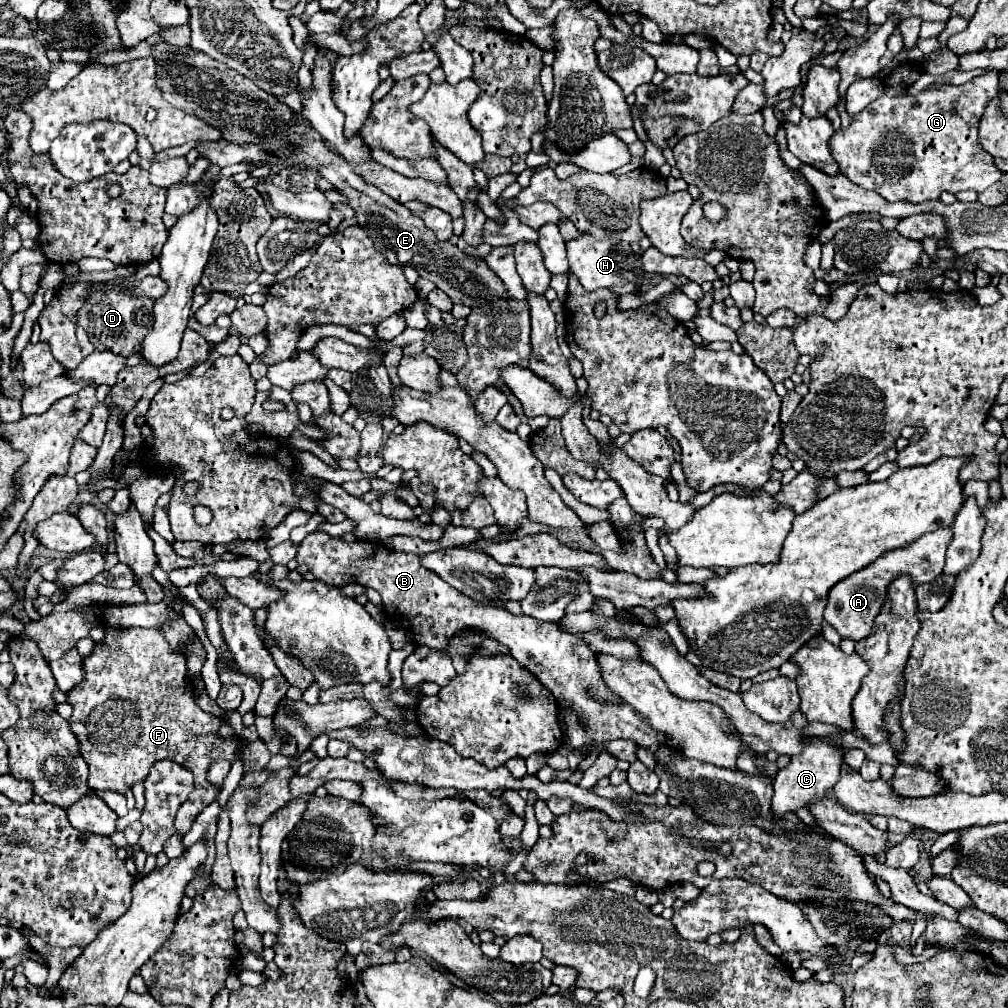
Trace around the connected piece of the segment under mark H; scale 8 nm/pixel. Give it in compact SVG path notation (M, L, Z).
M581 235L581 239L567 243L567 259L571 273L579 279L585 291L607 287L617 297L621 297L627 293L637 293L643 285L645 271L641 269L641 255L633 253L631 245L625 241L617 241L617 239L597 241L591 235Z

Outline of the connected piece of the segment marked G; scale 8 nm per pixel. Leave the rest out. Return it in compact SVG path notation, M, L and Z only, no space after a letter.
M899 65L885 75L885 91L881 97L871 101L863 111L851 115L851 125L839 129L829 139L829 149L835 161L855 185L877 191L889 201L911 201L921 203L929 199L939 199L943 191L959 193L975 189L977 193L991 187L1001 179L1001 171L993 167L993 159L985 155L979 145L979 119L985 113L987 103L997 95L999 73L989 71L975 77L973 81L957 87L959 93L951 93L951 87L929 85L919 95L907 95L907 89L919 79L921 69L917 65Z

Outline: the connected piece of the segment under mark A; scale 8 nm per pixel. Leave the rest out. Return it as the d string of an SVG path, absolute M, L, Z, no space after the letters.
M943 527L937 531L931 531L927 535L921 535L907 547L899 547L893 551L887 551L861 571L855 571L847 579L841 579L841 583L835 583L829 591L827 607L825 607L825 619L837 629L837 633L843 639L865 639L871 635L871 629L875 625L875 617L879 615L883 603L887 601L887 589L891 581L895 581L899 575L911 575L911 581L917 585L933 581L941 571L945 563L945 551L951 543L953 531L951 527Z

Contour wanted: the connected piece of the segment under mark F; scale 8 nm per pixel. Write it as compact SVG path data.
M107 627L103 643L99 645L95 643L95 649L91 651L91 655L83 657L83 673L85 673L85 679L67 693L67 703L73 707L73 715L67 721L79 741L81 757L85 759L89 767L87 785L91 789L127 793L137 781L145 781L155 761L171 759L183 765L185 769L193 773L195 782L195 788L189 795L189 803L185 803L185 809L179 811L179 819L177 819L177 833L185 835L191 829L195 817L207 805L217 801L219 787L205 779L209 763L219 761L219 759L227 759L235 763L237 759L241 759L243 743L240 737L225 719L205 713L195 703L193 685L187 677L185 659L169 651L169 645L165 643L165 639L157 635L157 629L133 631L133 629L121 629L121 627Z

